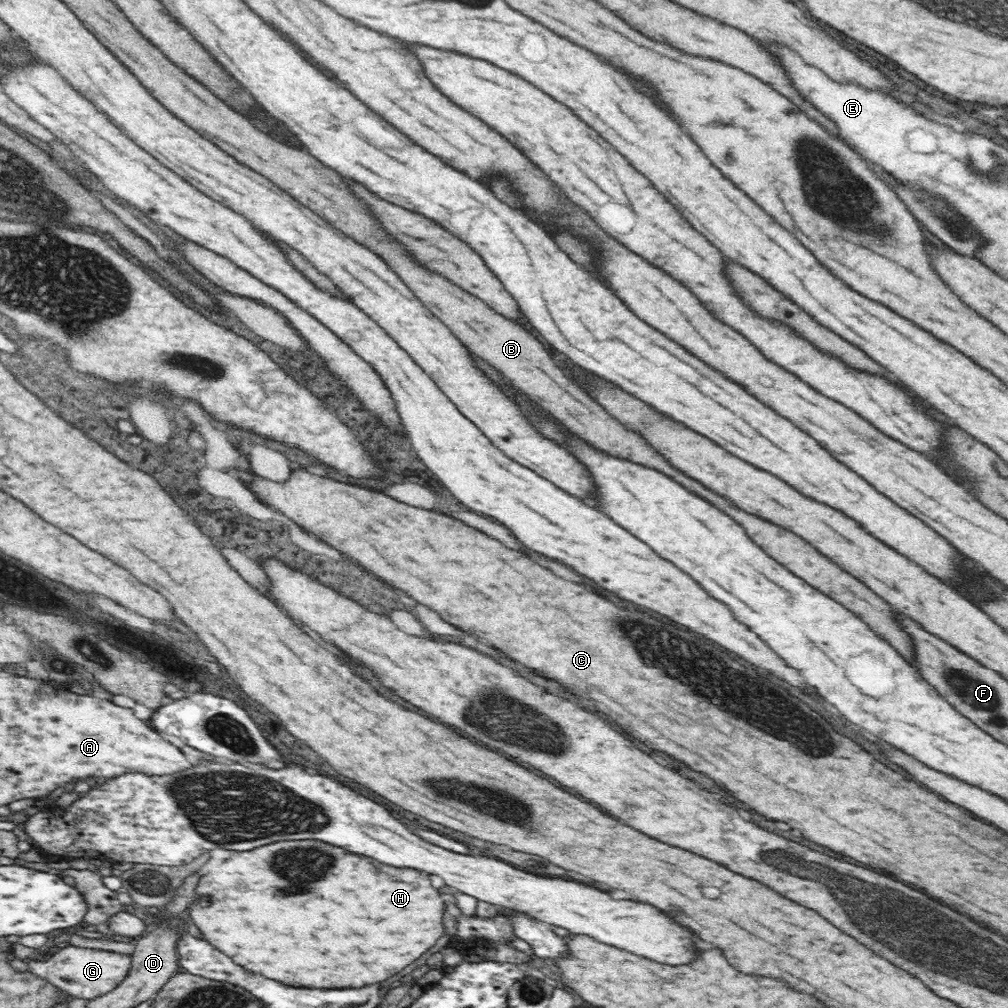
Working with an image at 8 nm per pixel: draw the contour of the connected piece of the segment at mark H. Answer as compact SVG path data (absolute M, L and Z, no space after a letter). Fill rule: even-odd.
M282 840L278 844L266 844L265 847L252 850L235 850L234 854L221 864L200 866L199 876L200 881L188 912L190 919L202 932L204 940L219 952L224 952L224 955L236 964L244 966L246 970L252 970L256 974L262 974L266 978L296 988L362 988L366 984L382 982L398 974L414 960L418 960L444 934L444 926L442 926L444 902L440 892L430 886L430 878L426 872L392 872L392 868L374 864L374 860L366 860L366 856L350 856L350 852L342 852L342 848L330 848L330 844L314 844L314 840L296 840L296 842Z

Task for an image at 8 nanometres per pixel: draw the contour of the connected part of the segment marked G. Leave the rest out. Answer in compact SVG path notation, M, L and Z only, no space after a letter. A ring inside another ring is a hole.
M68 946L55 950L47 961L32 960L27 964L32 974L47 980L72 998L92 1000L94 997L104 996L122 982L130 969L131 960L132 956L128 954Z

